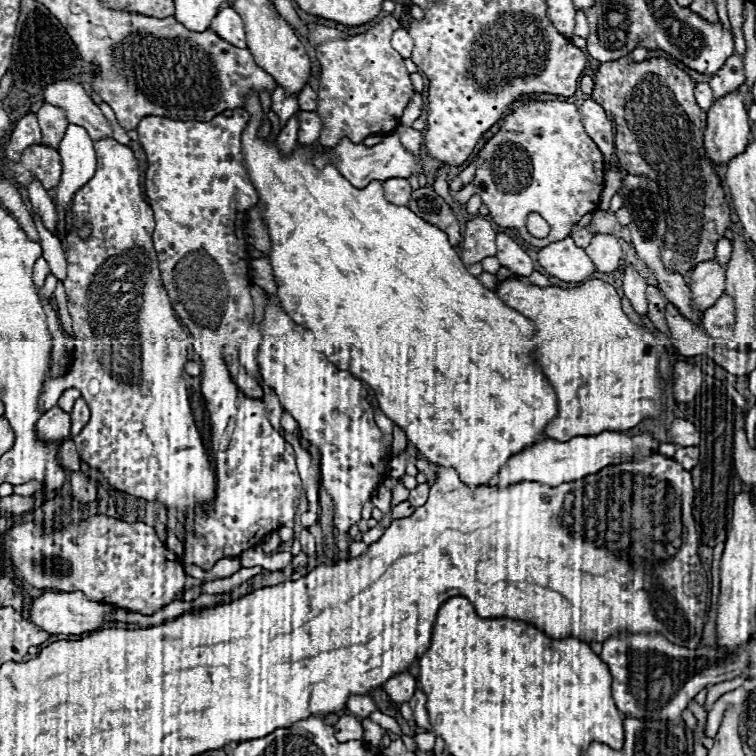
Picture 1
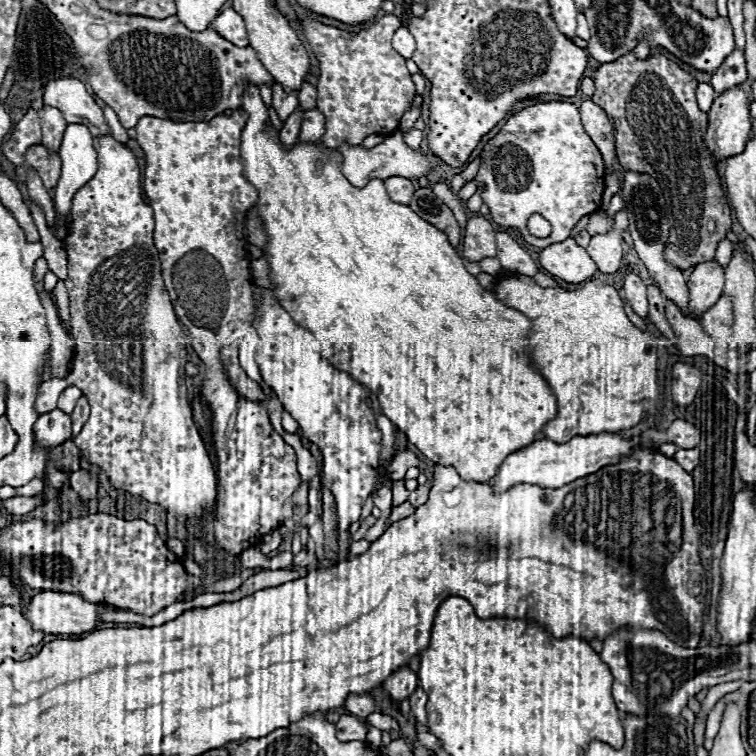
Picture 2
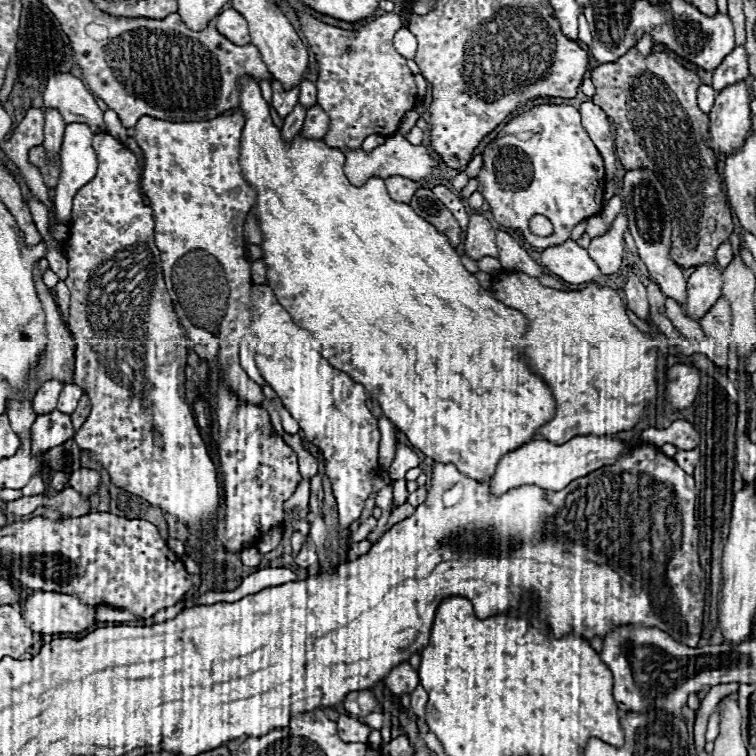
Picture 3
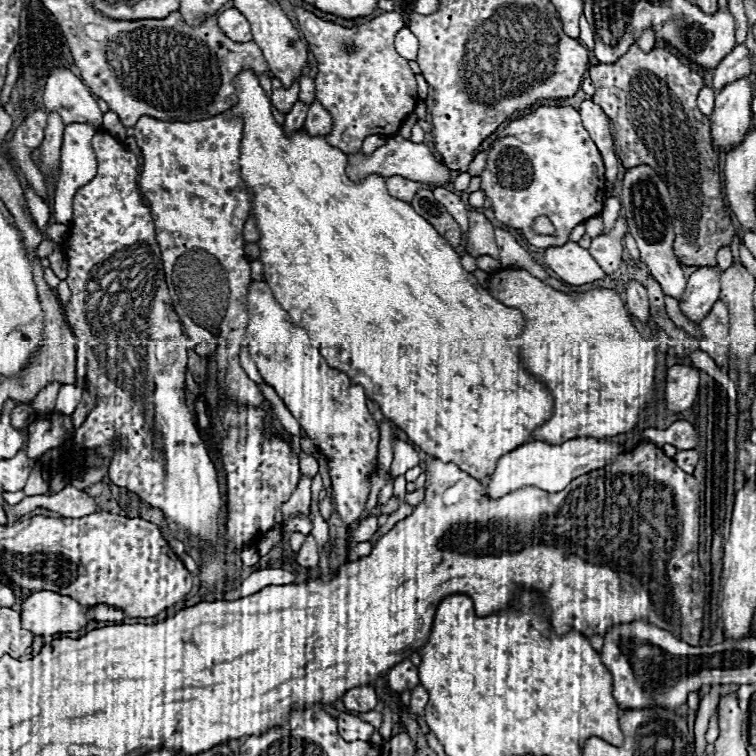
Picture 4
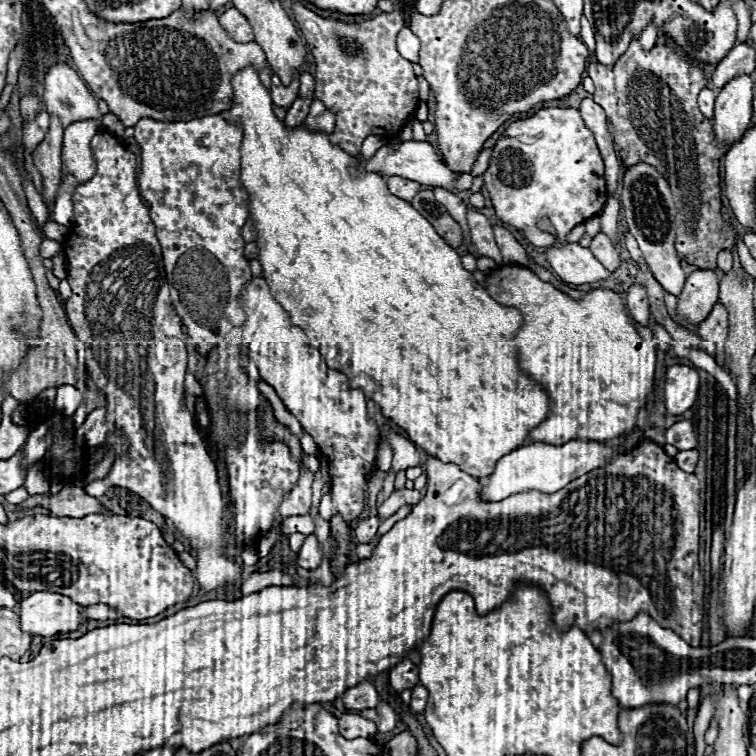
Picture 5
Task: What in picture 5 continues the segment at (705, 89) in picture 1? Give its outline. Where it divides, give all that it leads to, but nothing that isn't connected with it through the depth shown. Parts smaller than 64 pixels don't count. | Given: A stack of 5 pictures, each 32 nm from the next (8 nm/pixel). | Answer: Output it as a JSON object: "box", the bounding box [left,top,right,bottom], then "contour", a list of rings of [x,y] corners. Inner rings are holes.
{"box":[698,88,714,118],"contour":[[[704,88],[698,96],[698,106],[702,110],[702,114],[706,118],[712,118],[714,116],[714,92],[710,88]]]}

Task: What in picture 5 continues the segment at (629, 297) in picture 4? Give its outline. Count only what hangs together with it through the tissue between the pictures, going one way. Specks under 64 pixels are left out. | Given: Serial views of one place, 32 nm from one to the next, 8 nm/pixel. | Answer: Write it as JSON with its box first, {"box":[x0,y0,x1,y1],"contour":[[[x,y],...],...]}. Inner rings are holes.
{"box":[626,284,650,326],"contour":[[[632,284],[628,288],[628,296],[626,296],[626,306],[630,316],[640,322],[642,326],[648,324],[650,312],[648,312],[648,298],[646,298],[646,290],[640,284]]]}

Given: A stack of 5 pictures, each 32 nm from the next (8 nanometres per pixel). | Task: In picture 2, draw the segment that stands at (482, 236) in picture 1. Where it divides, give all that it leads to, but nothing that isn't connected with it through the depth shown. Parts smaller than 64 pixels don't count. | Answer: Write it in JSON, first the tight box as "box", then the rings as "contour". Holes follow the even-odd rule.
{"box":[462,216,496,262],"contour":[[[472,216],[466,226],[464,234],[464,254],[462,258],[468,262],[480,262],[482,258],[496,256],[496,244],[494,244],[494,228],[490,222],[482,216]]]}

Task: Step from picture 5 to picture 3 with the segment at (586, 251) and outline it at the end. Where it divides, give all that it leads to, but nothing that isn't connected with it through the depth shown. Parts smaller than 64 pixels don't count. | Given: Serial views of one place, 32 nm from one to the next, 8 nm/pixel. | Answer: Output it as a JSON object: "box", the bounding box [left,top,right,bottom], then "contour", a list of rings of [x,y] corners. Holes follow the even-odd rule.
{"box":[542,240,602,284],"contour":[[[574,240],[546,248],[542,252],[542,266],[570,284],[586,284],[602,274],[586,248],[580,248]]]}

